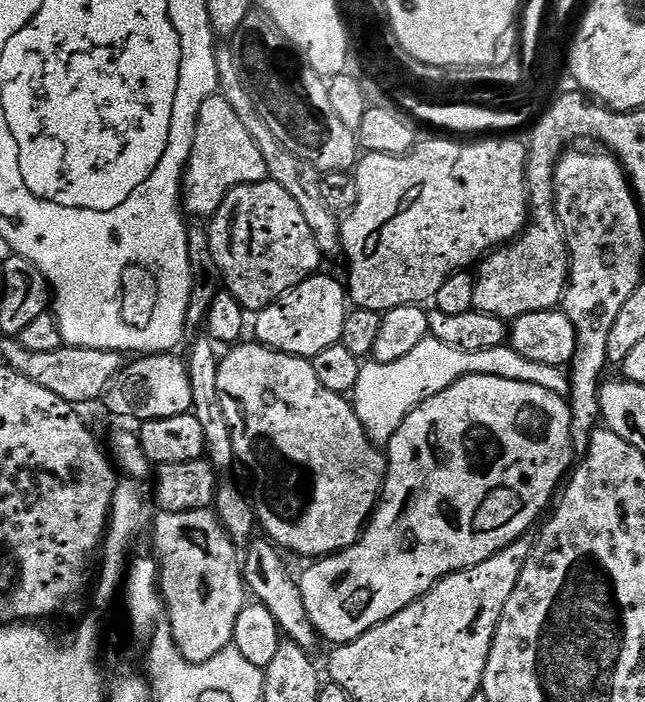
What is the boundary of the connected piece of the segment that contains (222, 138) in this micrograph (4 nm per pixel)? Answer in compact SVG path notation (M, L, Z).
M222 94L206 98L202 110L198 110L194 142L182 177L183 211L189 217L196 216L192 218L210 218L222 206L230 190L266 179L266 158L262 158L262 150L258 150L258 142L250 138L250 130L246 130L238 114L234 114L234 106L230 106Z

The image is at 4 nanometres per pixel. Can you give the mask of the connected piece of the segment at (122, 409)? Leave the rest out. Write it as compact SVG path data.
M172 352L144 354L125 363L110 382L107 392L102 397L105 404L116 416L125 416L128 420L143 422L158 418L187 416L192 411L192 391L188 366Z

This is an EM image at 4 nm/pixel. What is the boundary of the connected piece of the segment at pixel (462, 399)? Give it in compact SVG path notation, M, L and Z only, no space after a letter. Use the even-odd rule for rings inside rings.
M467 376L454 382L446 390L434 394L434 398L422 402L404 419L402 426L398 426L394 438L386 445L386 459L388 474L384 478L384 490L360 539L334 556L326 556L309 563L312 565L305 570L304 577L301 575L298 580L300 585L298 599L306 606L306 614L310 614L310 622L315 626L317 633L323 639L325 636L330 642L329 645L332 646L345 644L366 634L366 630L394 618L394 614L406 610L406 606L410 606L415 600L426 595L443 576L461 572L470 566L478 566L478 562L486 562L486 558L498 554L506 546L521 539L525 535L524 531L532 523L535 525L541 519L540 511L544 507L547 509L553 503L562 481L569 475L570 465L574 460L572 411L568 408L567 399L550 390L542 390L542 386L534 386L526 382L510 382L506 378L493 376Z

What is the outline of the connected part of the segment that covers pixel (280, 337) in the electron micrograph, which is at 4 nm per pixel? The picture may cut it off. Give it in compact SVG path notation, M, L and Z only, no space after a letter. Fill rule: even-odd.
M317 274L270 302L261 312L255 313L256 336L259 343L291 356L311 358L322 354L326 346L340 343L342 322L350 310L350 297L345 285L332 276Z

